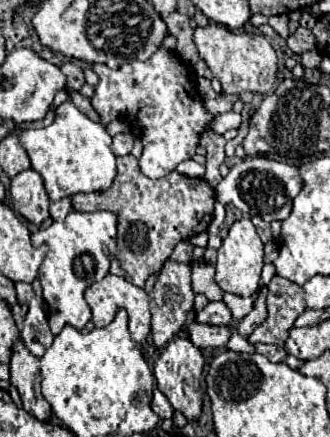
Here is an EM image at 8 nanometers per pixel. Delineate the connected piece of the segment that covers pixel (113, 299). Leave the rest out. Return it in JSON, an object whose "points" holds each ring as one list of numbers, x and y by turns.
{"points":[[107,274,101,282,95,282,95,284,91,284,91,286,85,290,85,300,87,300,87,304,89,304,91,310,93,310,93,318,91,318,91,320,93,320,93,324,95,324,97,328,107,326,107,324,115,318,117,310,119,310,119,308,125,308,127,314,129,314,129,332,131,332,131,338,133,338,137,344,145,346,147,334,149,334,149,324,151,324,151,312,149,312,149,296,147,296,147,292,145,292,143,288,133,286,129,280,125,280,125,278,121,278,121,276]]}

